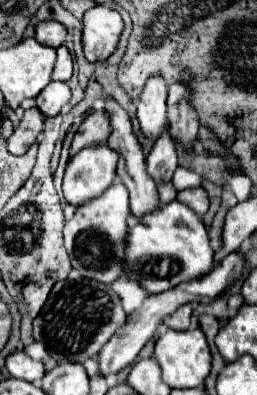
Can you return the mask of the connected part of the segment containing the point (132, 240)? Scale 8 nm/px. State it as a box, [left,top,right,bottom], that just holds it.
[127,200,213,294]

